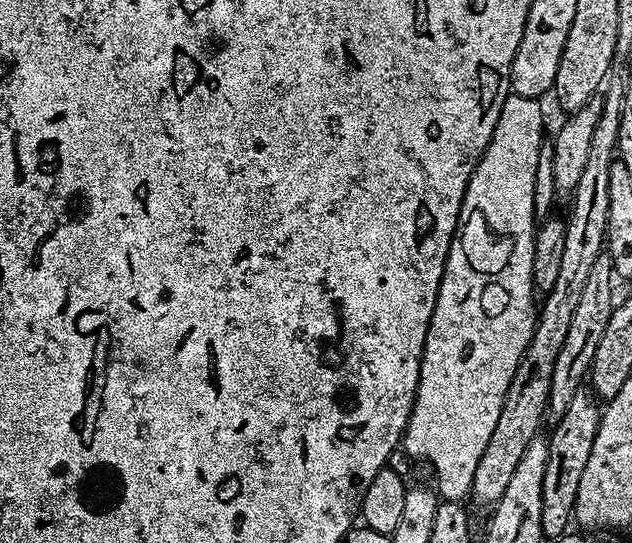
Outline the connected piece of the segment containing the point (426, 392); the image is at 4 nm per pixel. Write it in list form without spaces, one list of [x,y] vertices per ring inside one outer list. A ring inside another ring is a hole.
[[[513,93],[507,95],[492,141],[468,181],[444,265],[436,309],[432,309],[432,321],[424,341],[414,408],[400,447],[412,458],[427,459],[434,466],[434,475],[438,478],[437,494],[446,501],[462,501],[469,496],[472,477],[476,477],[476,465],[492,437],[492,429],[496,429],[496,420],[500,417],[516,365],[520,365],[534,336],[536,292],[532,281],[532,257],[536,220],[532,193],[536,161],[544,141],[542,105],[537,99]]]

